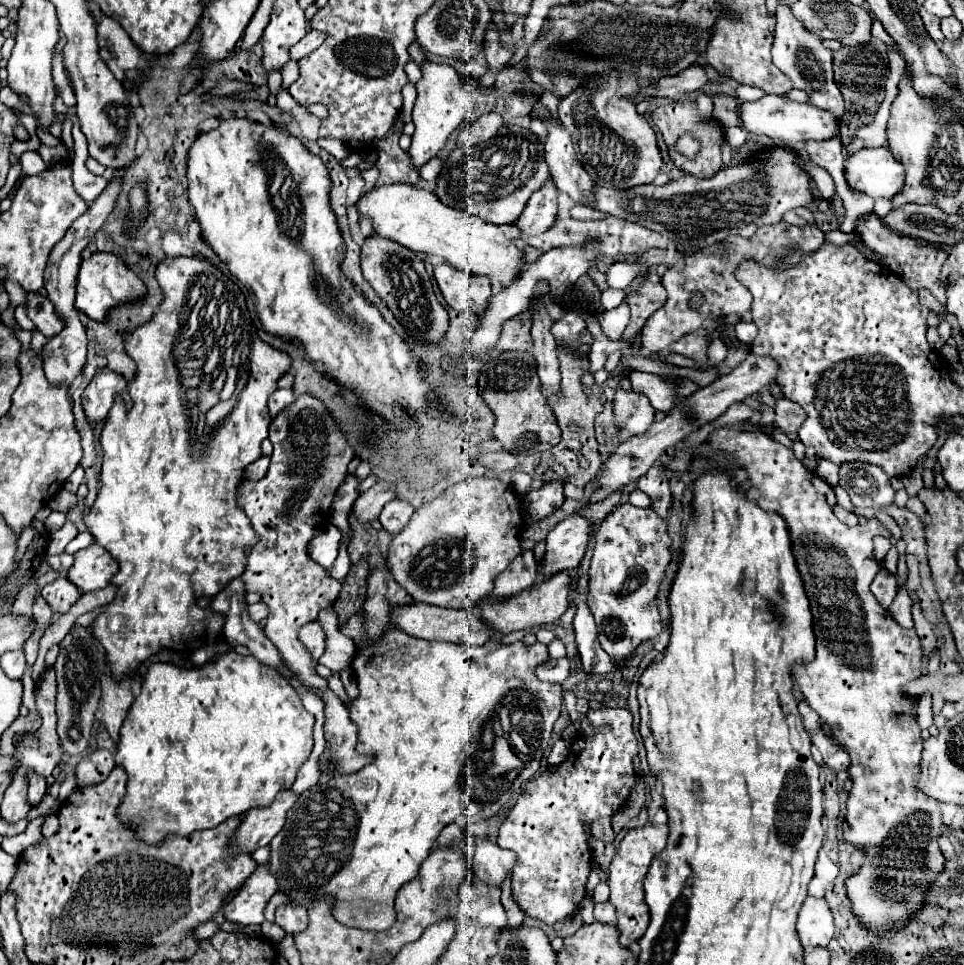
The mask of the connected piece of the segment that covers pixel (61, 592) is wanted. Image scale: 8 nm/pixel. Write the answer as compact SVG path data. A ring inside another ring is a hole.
M59 575L53 583L43 587L41 595L47 599L53 613L67 613L69 607L81 597L81 591L77 589L77 585L69 583L67 575Z

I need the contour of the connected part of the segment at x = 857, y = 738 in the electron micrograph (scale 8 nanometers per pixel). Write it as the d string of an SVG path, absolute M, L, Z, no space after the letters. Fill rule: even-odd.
M729 427L725 429L715 429L711 431L709 435L709 447L711 451L717 451L717 449L725 449L729 453L733 453L733 457L749 471L749 479L751 479L751 487L759 489L761 491L761 497L757 499L757 503L765 509L765 511L773 511L773 513L781 513L781 517L785 519L787 527L789 527L789 533L791 533L791 539L793 539L793 551L797 555L797 567L803 575L803 583L805 583L805 591L809 595L809 601L811 601L811 609L813 609L813 629L815 629L815 637L817 637L817 657L813 663L807 663L807 665L797 665L793 669L793 677L807 701L807 705L821 717L821 723L823 725L829 725L831 729L831 735L835 739L835 743L845 749L849 755L851 755L851 767L847 769L849 773L849 779L851 779L851 791L849 791L849 799L847 799L847 821L851 825L851 829L845 833L845 843L847 845L853 845L853 847L859 847L863 849L863 863L861 863L861 869L857 873L853 873L847 881L845 881L845 887L847 887L847 897L851 901L851 909L853 909L853 915L855 919L861 923L861 927L865 927L871 935L887 935L889 931L897 931L897 929L905 929L911 919L923 911L925 907L925 895L927 891L931 889L931 885L937 881L937 877L941 877L941 871L945 867L945 857L941 855L941 849L939 849L939 837L947 831L945 823L943 823L943 815L941 815L941 809L939 809L939 801L937 799L929 799L925 793L921 793L921 789L917 787L917 781L919 781L919 775L921 775L921 751L923 751L923 739L921 739L921 727L917 723L917 705L919 705L919 699L911 699L903 693L903 687L911 681L913 675L921 675L921 645L919 645L919 637L915 633L915 629L905 629L901 627L891 615L887 609L883 609L879 605L879 601L875 599L875 595L871 593L869 585L875 577L875 573L879 571L877 563L875 563L875 557L873 557L873 537L875 535L883 535L883 537L889 537L889 531L883 527L881 521L877 519L869 519L863 527L849 527L845 523L841 523L835 513L833 513L833 507L837 503L835 499L835 493L831 489L829 483L825 483L817 473L809 471L799 459L795 459L793 451L787 449L785 445L773 441L771 437L767 437L765 433L759 433L759 431L745 431L745 433L737 433L737 431L727 431Z

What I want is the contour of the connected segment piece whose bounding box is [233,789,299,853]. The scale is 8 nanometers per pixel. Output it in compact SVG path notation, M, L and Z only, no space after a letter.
M283 789L277 793L277 799L269 807L259 807L245 813L245 821L241 823L233 843L237 851L253 853L255 849L269 845L271 839L283 829L285 815L297 803L297 793L291 789Z

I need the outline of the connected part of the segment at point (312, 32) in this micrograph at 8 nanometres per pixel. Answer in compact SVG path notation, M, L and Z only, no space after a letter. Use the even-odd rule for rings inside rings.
M307 21L307 25L309 25L309 31L305 33L305 37L297 45L291 47L291 59L293 61L299 61L301 57L305 57L307 53L315 51L325 41L325 35L321 31L317 31L317 29L311 27L311 21Z

